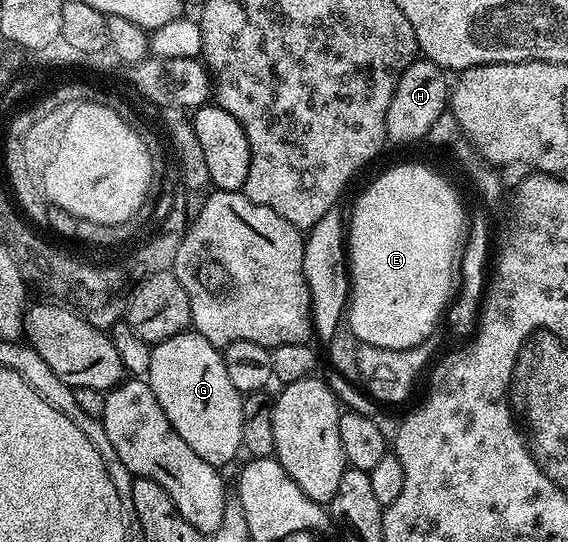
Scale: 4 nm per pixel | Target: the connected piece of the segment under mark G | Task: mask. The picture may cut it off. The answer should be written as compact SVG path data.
M189 329L152 347L146 381L170 425L210 465L223 468L242 448L242 392L234 389L221 348Z

